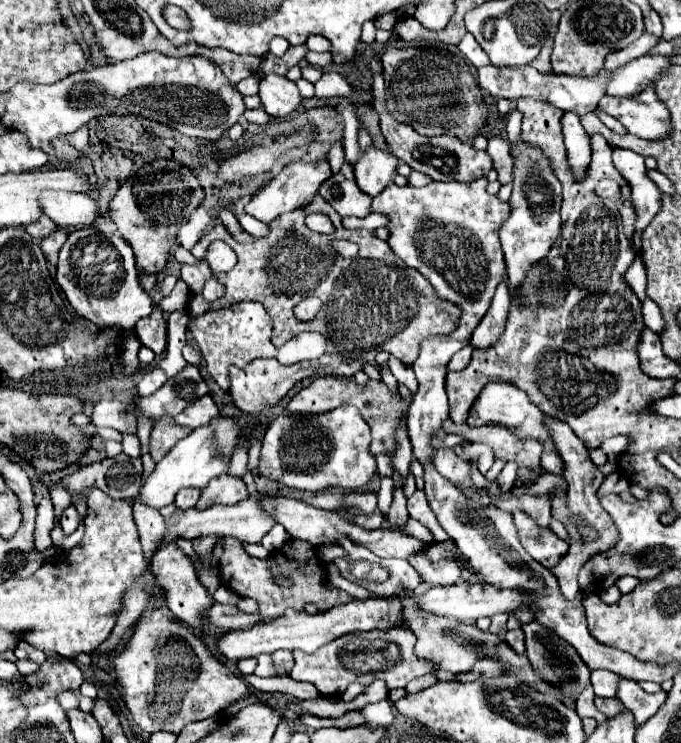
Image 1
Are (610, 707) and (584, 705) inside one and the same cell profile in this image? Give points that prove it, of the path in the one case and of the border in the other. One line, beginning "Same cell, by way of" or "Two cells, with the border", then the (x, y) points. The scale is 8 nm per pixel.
Two cells, with the border (596, 696), (596, 707), (608, 718)

